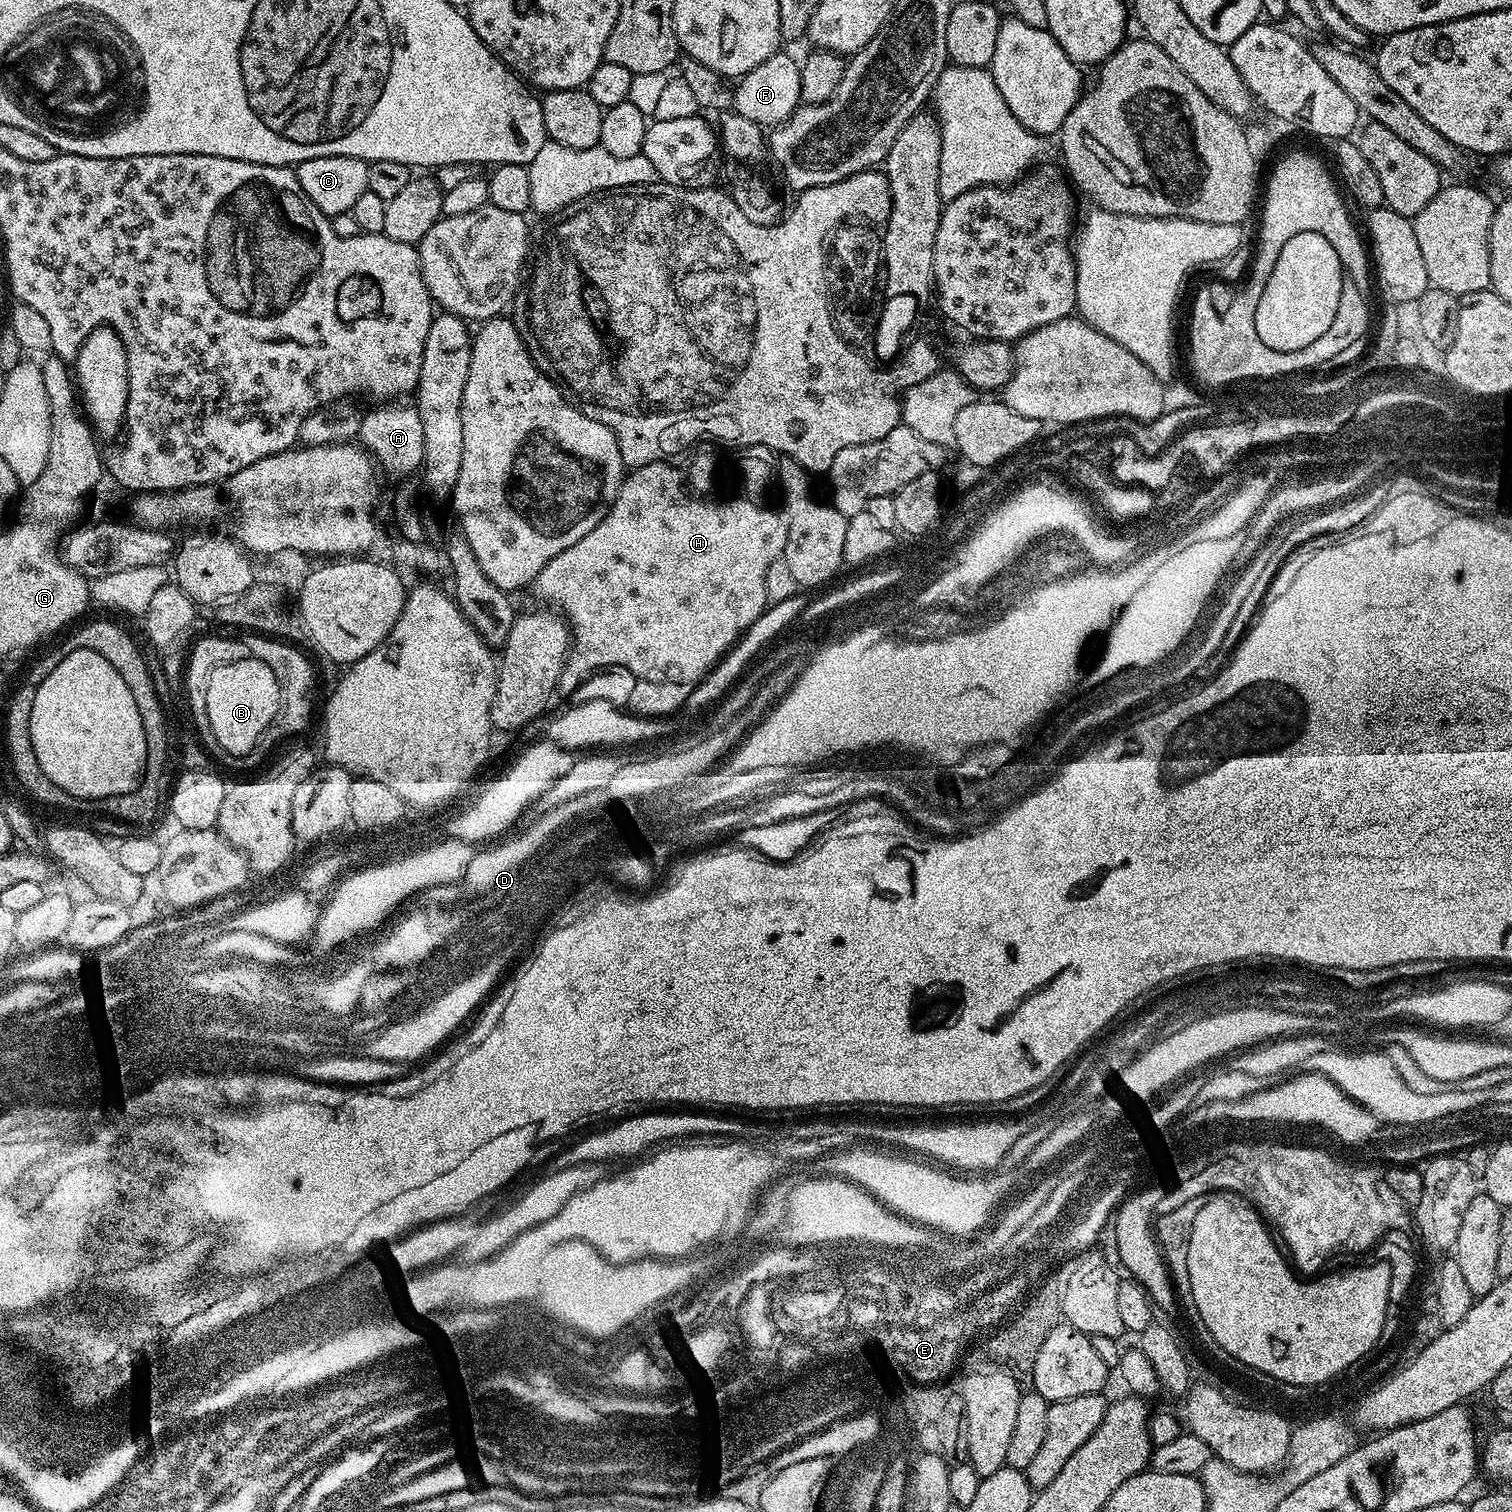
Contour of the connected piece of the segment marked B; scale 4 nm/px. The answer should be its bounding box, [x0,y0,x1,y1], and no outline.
[206,658,279,752]

